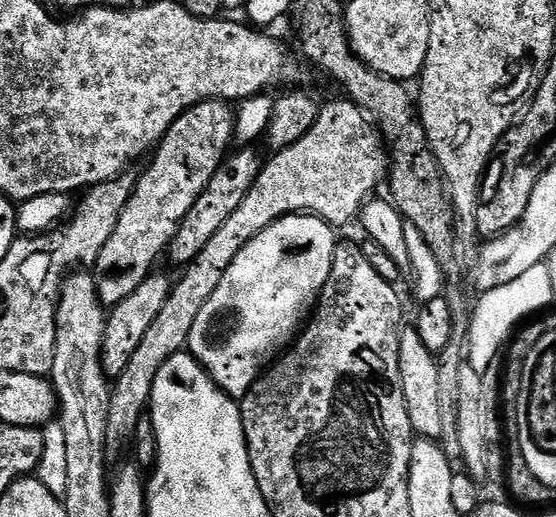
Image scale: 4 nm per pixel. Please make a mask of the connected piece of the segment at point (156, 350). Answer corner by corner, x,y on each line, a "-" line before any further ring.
348,98
333,100
322,107
319,118
299,142
287,146
281,152
273,152
262,163
261,172
255,178
247,198
239,202
239,207
231,213
231,218
219,226
218,232
210,238
207,246
195,254
195,258
184,265
181,277
176,277
159,318
151,322
143,342
131,354
131,362
123,369
123,374
115,377
109,393
107,410
106,453
110,457
121,452
121,440
132,441
135,426
139,418
146,415
153,399
155,374
175,353
182,351
189,343
191,326
199,318
199,310
215,294
227,266
254,240
267,226
271,226
284,216
297,213
312,214
332,226
356,221
360,217
365,201
374,195
377,187
382,187
387,176
390,159
383,143
383,137
377,131
372,120

